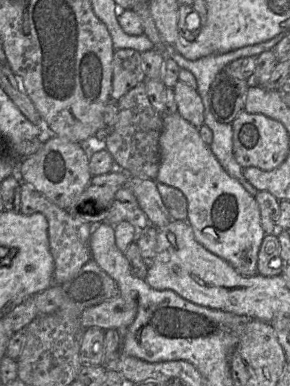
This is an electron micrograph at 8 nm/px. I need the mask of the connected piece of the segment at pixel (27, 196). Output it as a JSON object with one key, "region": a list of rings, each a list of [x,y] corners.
{"region":[[[26,182],[21,185],[20,212],[25,215],[39,212],[47,218],[49,247],[54,260],[53,284],[64,284],[92,259],[90,236],[93,228],[98,224],[90,224],[71,215],[67,210],[52,203]]]}

